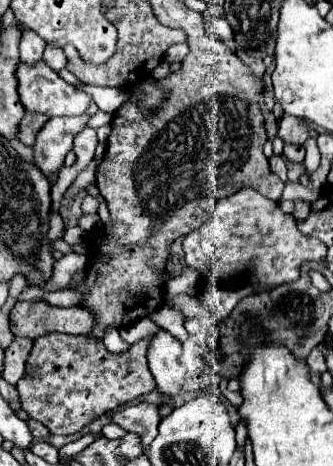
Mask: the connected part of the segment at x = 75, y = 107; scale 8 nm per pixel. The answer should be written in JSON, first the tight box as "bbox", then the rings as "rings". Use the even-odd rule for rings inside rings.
{"bbox":[17,63,91,117],"rings":[[[21,63],[19,71],[17,71],[17,79],[19,79],[21,103],[31,113],[41,113],[41,115],[47,115],[47,117],[81,115],[81,113],[87,111],[87,107],[91,103],[91,97],[87,93],[65,83],[51,67],[45,67],[45,63],[39,63],[37,67],[27,67],[25,63]]]}

